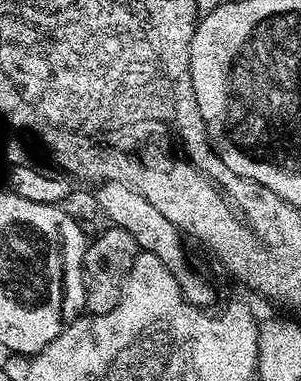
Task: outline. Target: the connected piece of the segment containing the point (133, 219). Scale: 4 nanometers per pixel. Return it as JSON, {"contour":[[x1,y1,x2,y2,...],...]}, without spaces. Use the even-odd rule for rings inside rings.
{"contour":[[102,182,97,191,97,203,100,209,109,217,108,222,112,226,125,229,131,237,135,238,136,245,140,252,145,251,153,256,159,257,166,265,168,272,176,279,180,291,185,300,196,307,207,309,215,301,215,291,212,283,205,277,194,273,189,265,183,233,177,226,159,212,151,202,129,186,121,182]]}

